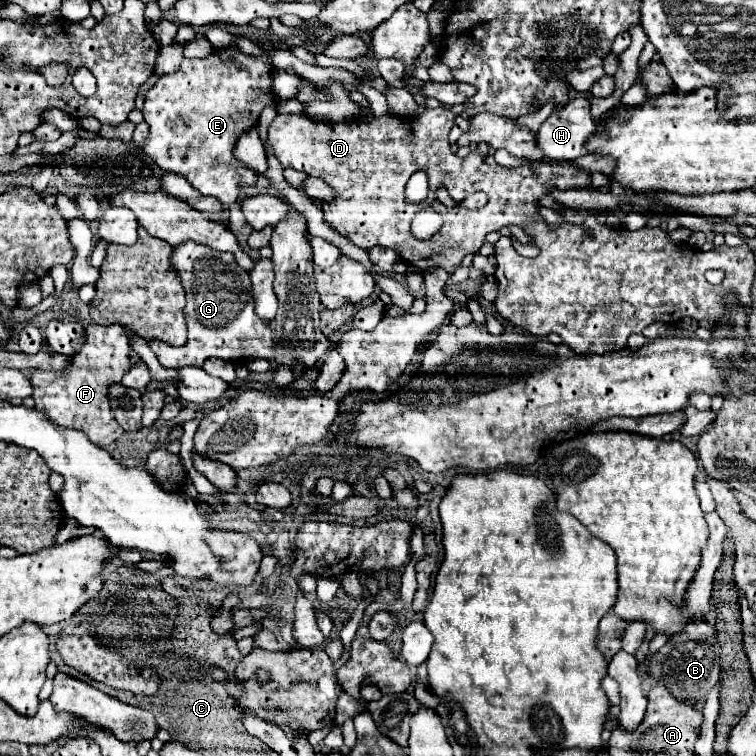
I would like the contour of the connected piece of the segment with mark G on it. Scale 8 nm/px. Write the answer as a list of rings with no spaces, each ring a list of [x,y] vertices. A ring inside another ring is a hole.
[[[184,241],[172,249],[170,265],[178,273],[184,293],[188,297],[188,305],[184,307],[184,315],[188,319],[188,341],[182,347],[186,351],[186,365],[202,367],[208,357],[220,357],[232,363],[262,357],[278,363],[278,349],[272,335],[272,327],[256,315],[250,277],[236,263],[232,253],[214,251],[206,245]]]

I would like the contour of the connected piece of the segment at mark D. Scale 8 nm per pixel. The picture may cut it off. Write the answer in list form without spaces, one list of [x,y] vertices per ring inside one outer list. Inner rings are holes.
[[[438,107],[438,109],[426,109],[422,115],[412,117],[412,119],[398,119],[392,113],[384,115],[384,117],[376,117],[372,123],[356,123],[356,121],[346,121],[346,123],[318,123],[308,119],[304,113],[296,113],[296,115],[276,115],[274,123],[268,129],[268,137],[264,143],[266,151],[272,151],[276,155],[276,159],[284,165],[284,167],[292,167],[296,171],[304,171],[312,177],[320,177],[326,183],[330,183],[330,187],[336,191],[336,201],[332,205],[324,205],[324,215],[326,215],[326,223],[332,225],[338,233],[346,235],[354,245],[358,245],[360,249],[368,251],[370,247],[382,245],[382,247],[390,247],[394,249],[398,255],[402,255],[402,259],[406,263],[410,263],[412,267],[420,269],[420,271],[428,271],[432,267],[442,267],[448,273],[452,273],[452,269],[468,255],[468,253],[476,253],[482,243],[486,233],[490,231],[498,231],[506,225],[524,225],[526,217],[534,217],[538,215],[538,199],[546,195],[548,189],[556,187],[556,189],[570,189],[570,187],[590,187],[590,173],[570,167],[570,165],[556,165],[556,163],[534,163],[534,165],[524,165],[524,167],[514,167],[514,169],[504,169],[500,167],[494,157],[490,155],[480,155],[478,151],[470,153],[466,159],[456,157],[450,151],[450,143],[448,143],[448,133],[452,129],[452,121],[454,121],[454,113],[448,111],[446,107]],[[462,167],[468,167],[470,175],[480,171],[486,175],[486,187],[468,187],[468,195],[476,193],[476,191],[484,191],[488,195],[488,203],[486,207],[478,209],[478,211],[466,211],[466,217],[458,217],[458,219],[450,219],[450,223],[444,223],[442,229],[432,235],[430,239],[416,239],[410,233],[410,221],[414,219],[414,215],[420,211],[420,205],[408,205],[404,201],[404,185],[410,179],[410,175],[414,171],[426,171],[430,175],[440,175],[440,173],[462,173]]]

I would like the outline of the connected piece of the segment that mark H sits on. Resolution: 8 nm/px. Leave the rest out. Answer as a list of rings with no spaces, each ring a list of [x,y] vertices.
[[[578,97],[540,125],[536,131],[536,145],[548,159],[578,159],[586,155],[582,145],[594,129],[596,123],[590,115],[590,103],[588,99]]]

